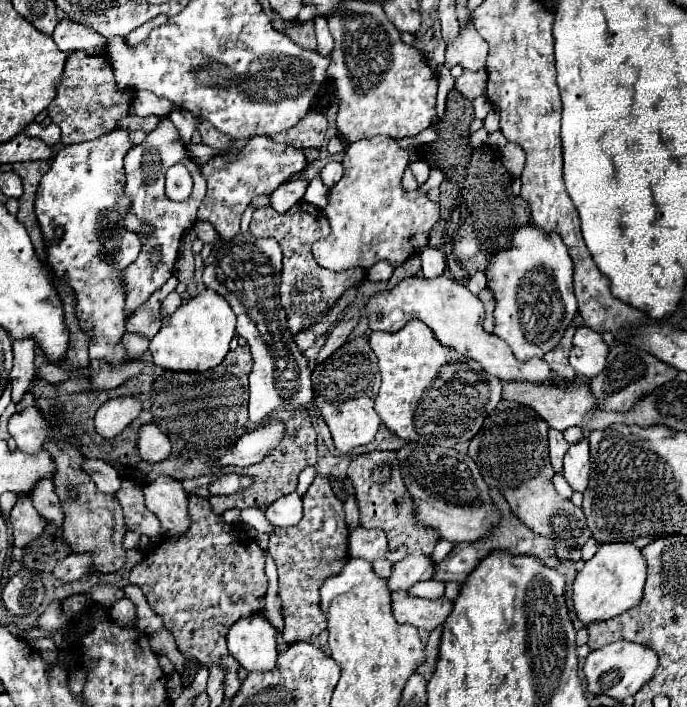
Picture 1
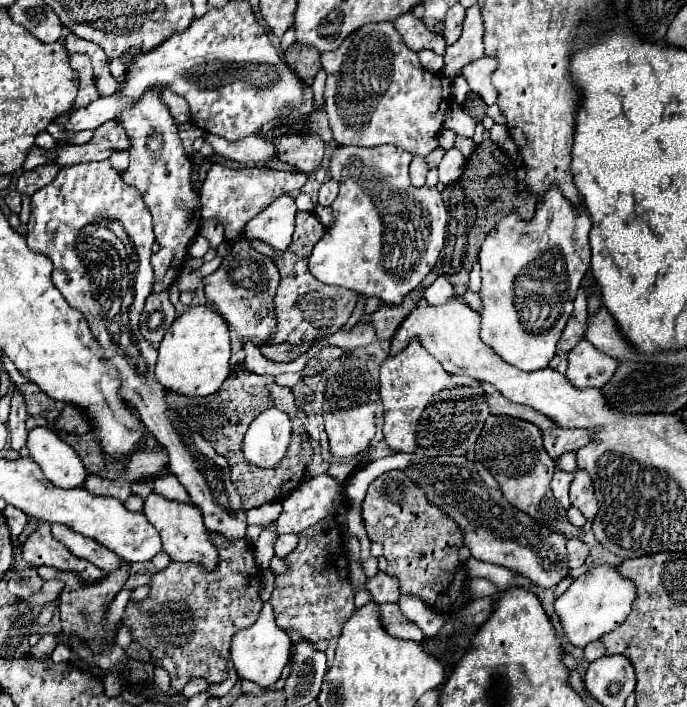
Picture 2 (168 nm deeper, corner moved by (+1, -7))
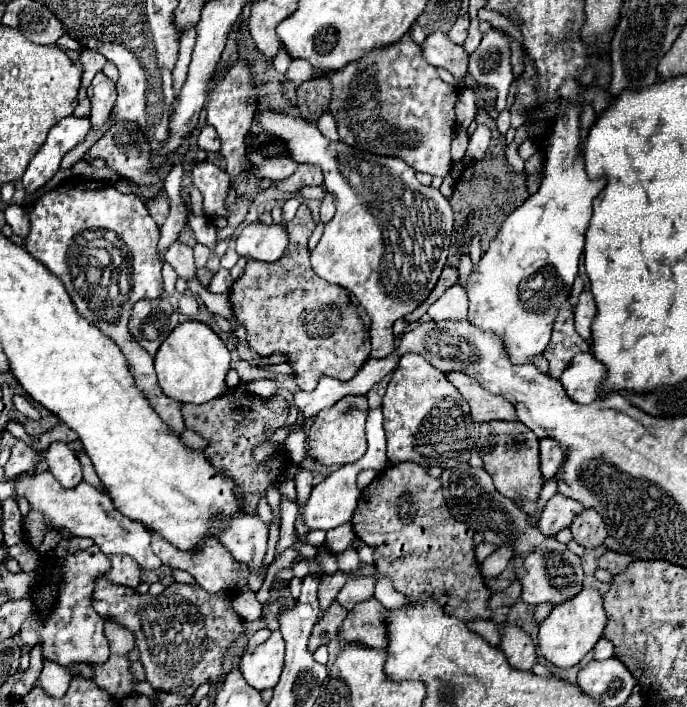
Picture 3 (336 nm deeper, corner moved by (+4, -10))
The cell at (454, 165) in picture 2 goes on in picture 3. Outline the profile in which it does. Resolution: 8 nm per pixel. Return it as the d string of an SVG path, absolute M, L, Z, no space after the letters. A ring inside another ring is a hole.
M462 88L458 94L458 102L456 102L456 118L458 118L458 126L460 130L466 130L470 126L470 122L476 116L476 102L474 102L474 92L470 88Z

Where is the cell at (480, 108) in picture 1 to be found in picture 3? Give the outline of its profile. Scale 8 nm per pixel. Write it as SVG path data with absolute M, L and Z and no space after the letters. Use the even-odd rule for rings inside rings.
M478 126L476 132L470 136L470 142L468 142L468 150L466 150L466 158L464 158L464 164L470 164L470 162L478 162L486 148L488 148L488 142L490 142L490 128L488 126Z

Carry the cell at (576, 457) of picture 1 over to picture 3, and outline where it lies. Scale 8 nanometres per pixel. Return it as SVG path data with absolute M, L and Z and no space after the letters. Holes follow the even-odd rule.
M584 510L570 526L572 530L572 538L584 546L584 548L598 548L604 546L604 540L608 538L608 530L604 520L600 518L600 514L596 514L594 510Z

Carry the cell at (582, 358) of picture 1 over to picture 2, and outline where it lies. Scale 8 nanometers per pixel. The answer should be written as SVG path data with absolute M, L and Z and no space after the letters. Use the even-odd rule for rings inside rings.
M579 341L569 351L567 379L575 387L601 387L617 369L617 361L595 349L589 341Z

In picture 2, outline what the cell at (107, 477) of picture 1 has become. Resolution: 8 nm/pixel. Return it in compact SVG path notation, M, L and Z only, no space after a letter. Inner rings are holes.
M35 427L29 431L27 449L45 477L57 487L83 487L85 479L89 477L77 453L47 427Z

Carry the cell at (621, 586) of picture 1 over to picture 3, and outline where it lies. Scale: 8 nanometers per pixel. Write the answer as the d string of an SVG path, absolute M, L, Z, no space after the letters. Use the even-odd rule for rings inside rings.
M582 588L582 592L576 598L552 608L550 616L540 624L538 632L540 652L550 664L558 668L572 668L596 646L606 622L608 618L602 606L602 596L592 588Z

